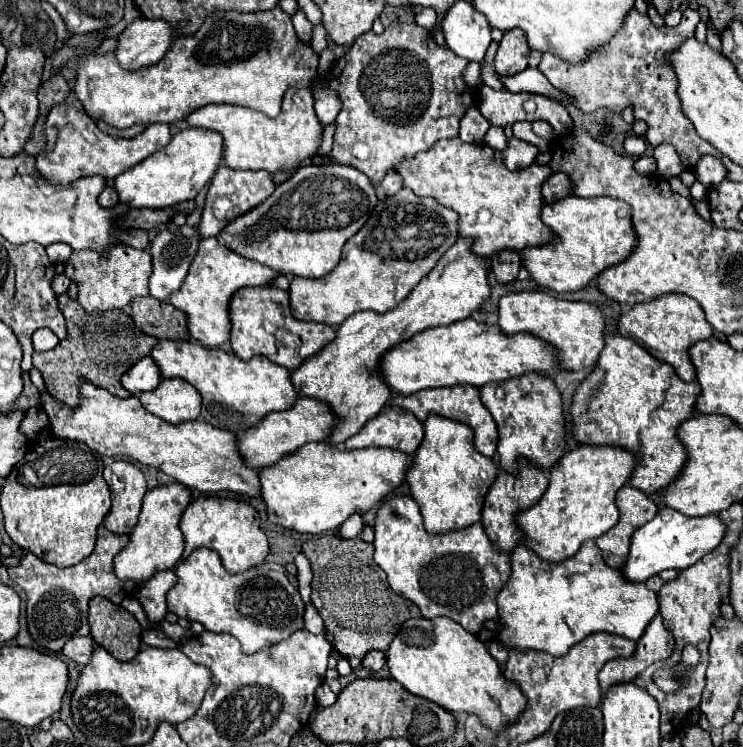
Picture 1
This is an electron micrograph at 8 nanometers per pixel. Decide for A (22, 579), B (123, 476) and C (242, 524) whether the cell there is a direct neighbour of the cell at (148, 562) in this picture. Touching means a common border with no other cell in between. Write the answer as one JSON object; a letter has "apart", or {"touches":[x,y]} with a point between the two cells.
{"A":{"touches":[115,569]},"B":{"touches":[139,514]},"C":{"touches":[181,530]}}

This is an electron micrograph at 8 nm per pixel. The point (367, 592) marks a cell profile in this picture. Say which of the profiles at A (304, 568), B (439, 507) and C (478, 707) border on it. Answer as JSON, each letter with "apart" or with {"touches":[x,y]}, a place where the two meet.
{"A":{"touches":[312,573]},"B":"apart","C":{"touches":[399,630]}}

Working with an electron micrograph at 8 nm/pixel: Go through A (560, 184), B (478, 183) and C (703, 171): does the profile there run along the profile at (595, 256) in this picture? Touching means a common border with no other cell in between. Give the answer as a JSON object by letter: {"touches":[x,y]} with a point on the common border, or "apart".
{"A":{"touches":[560,199]},"B":{"touches":[549,229]},"C":"apart"}

